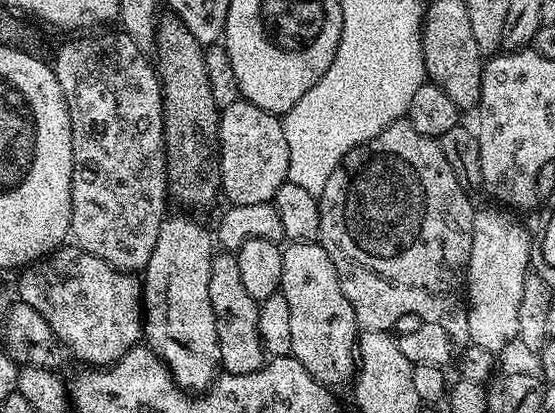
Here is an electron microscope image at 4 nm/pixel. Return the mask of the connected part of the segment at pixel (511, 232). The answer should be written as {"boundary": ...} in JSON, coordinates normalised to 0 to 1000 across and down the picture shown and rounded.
{"boundary":[[[912,504],[856,506],[850,542],[847,651],[840,656],[843,695],[843,804],[847,826],[865,843],[903,852],[933,816],[937,717],[944,678],[959,644],[959,576]]]}

